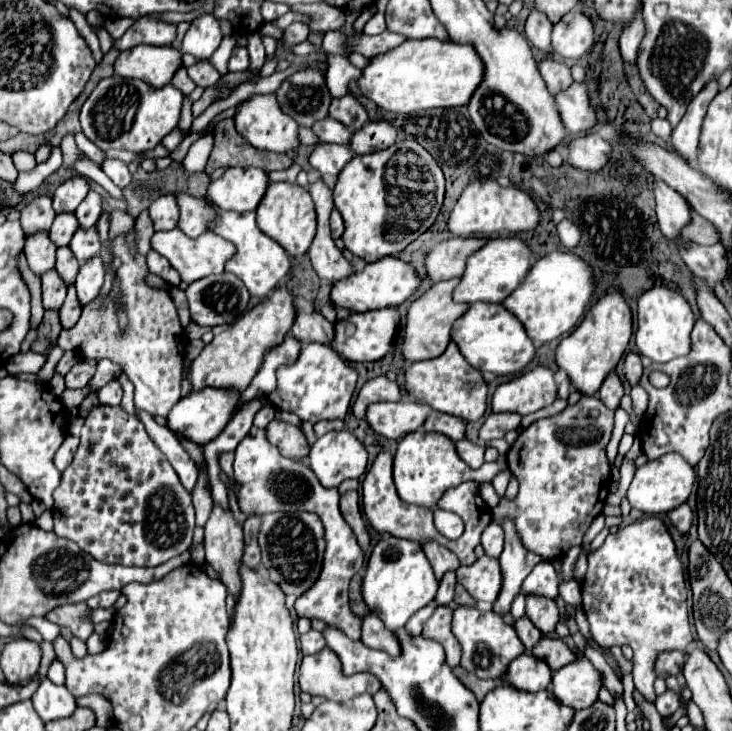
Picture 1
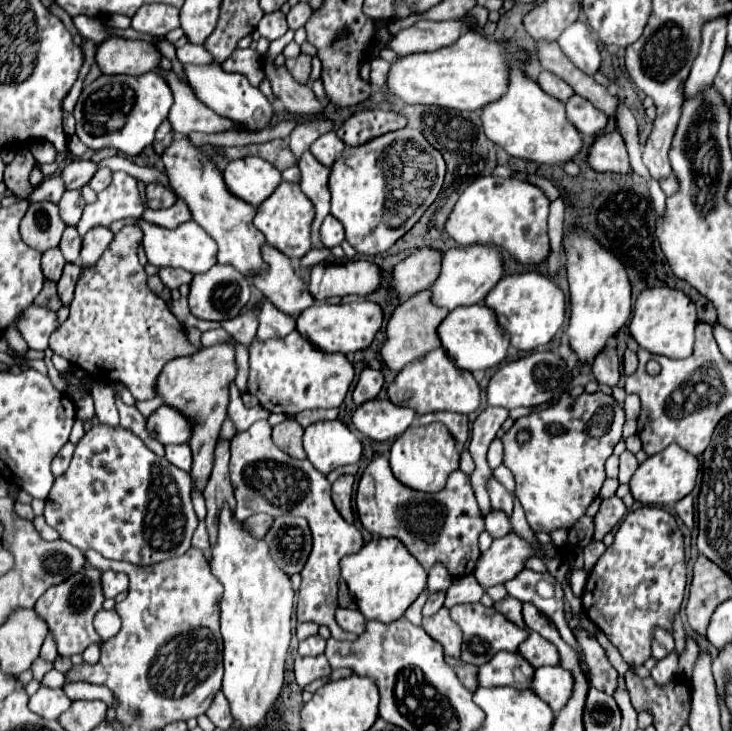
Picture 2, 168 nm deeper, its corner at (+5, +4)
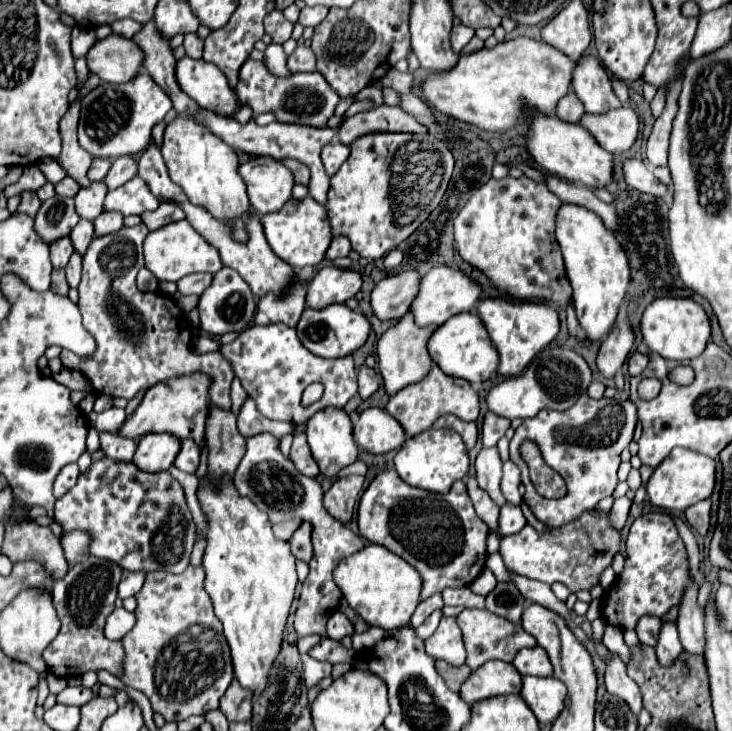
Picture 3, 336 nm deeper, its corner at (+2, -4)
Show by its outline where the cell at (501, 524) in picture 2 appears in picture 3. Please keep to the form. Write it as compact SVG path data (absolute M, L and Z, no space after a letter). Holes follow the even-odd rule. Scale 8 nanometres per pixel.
M506 502L500 508L500 534L502 536L510 536L510 534L520 532L524 528L524 524L526 524L526 518L524 518L520 506Z

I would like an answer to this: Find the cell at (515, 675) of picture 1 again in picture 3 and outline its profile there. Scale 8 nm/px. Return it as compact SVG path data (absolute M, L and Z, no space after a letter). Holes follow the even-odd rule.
M492 660L474 670L468 680L460 686L460 698L466 704L474 704L492 696L506 696L506 694L518 694L522 686L520 672L502 660Z

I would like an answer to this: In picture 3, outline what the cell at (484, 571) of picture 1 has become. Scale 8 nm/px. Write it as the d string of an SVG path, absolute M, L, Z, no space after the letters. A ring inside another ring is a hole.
M592 508L578 520L558 528L548 528L546 532L536 532L532 526L524 526L520 532L504 536L500 542L500 554L508 570L546 584L560 582L576 594L600 584L600 574L612 566L612 560L620 550L620 540L622 534L612 526L610 512L596 512L596 508Z

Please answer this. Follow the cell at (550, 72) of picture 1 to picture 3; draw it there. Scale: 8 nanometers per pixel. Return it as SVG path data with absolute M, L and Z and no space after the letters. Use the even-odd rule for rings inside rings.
M574 92L566 94L566 98L562 98L554 110L554 114L564 120L564 122L572 122L572 124L578 124L580 118L584 116L584 106L580 106L580 100L576 98Z

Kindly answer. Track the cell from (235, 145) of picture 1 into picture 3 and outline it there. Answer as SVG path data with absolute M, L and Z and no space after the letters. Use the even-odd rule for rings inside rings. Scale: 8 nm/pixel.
M282 160L282 162L292 170L292 174L294 174L294 178L296 178L298 184L308 186L308 180L310 180L310 170L308 170L308 166L304 166L304 164L298 162L298 160Z

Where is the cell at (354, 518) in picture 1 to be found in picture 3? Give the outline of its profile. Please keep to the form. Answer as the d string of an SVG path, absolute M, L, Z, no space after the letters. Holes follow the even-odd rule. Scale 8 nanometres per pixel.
M364 476L338 478L332 484L332 488L324 494L324 508L328 510L328 514L332 514L332 518L340 520L342 524L346 524L352 518L362 486L364 486Z

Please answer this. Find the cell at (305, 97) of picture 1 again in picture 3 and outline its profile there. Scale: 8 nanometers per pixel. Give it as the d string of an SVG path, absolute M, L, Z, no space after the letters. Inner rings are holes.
M300 44L290 56L288 56L288 70L294 72L312 72L316 70L316 56L310 46Z

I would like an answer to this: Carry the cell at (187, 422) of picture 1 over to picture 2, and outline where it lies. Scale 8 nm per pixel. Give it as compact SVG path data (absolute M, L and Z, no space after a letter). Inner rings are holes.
M159 406L149 418L147 426L155 434L155 438L161 444L183 444L189 442L191 432L193 432L193 420L185 414L181 414L173 406Z

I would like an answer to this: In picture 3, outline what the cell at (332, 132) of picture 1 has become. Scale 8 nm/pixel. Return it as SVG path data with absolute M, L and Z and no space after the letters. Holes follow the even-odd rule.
M270 44L264 54L266 54L266 56L264 56L264 64L266 64L266 68L268 68L272 74L282 76L282 78L284 78L286 74L290 74L288 68L286 68L286 54L284 54L284 50L282 50L280 44Z

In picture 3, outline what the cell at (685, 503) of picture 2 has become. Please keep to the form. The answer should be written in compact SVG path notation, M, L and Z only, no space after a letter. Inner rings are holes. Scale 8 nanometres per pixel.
M702 500L702 502L698 502L686 510L688 524L702 536L710 528L710 510L712 510L712 500Z

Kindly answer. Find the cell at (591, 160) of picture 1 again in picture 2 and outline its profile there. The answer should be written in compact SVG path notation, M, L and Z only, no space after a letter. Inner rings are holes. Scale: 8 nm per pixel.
M617 130L599 134L589 148L587 164L597 172L629 172L629 156L621 134Z

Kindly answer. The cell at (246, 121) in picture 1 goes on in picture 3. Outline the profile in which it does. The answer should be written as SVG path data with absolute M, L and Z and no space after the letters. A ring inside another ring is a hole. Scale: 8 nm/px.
M184 56L176 62L174 74L180 90L196 100L198 106L220 116L232 116L240 108L236 94L228 86L228 80L218 66L204 62L202 58L194 60Z

